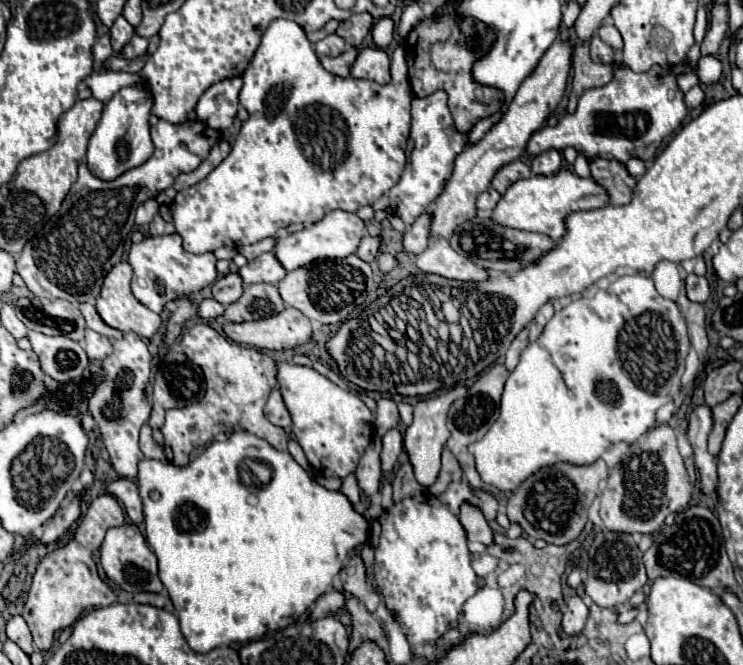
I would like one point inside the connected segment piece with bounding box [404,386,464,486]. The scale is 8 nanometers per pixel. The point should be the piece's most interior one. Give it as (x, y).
(424, 440)

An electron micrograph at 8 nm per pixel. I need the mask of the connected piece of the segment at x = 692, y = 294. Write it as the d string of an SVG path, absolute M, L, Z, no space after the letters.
M688 274L686 290L688 290L688 298L692 302L706 302L710 298L710 286L708 286L708 280L704 276Z

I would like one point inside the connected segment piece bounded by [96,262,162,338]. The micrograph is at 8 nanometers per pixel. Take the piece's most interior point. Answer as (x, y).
(117, 306)

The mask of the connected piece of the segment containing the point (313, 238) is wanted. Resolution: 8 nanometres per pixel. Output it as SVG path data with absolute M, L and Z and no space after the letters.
M334 210L334 212L328 212L316 224L300 230L300 232L280 236L274 246L274 254L276 254L278 262L290 272L290 270L296 270L298 266L304 266L318 258L346 258L346 256L354 254L364 232L366 232L366 226L356 214L350 214L344 210Z

